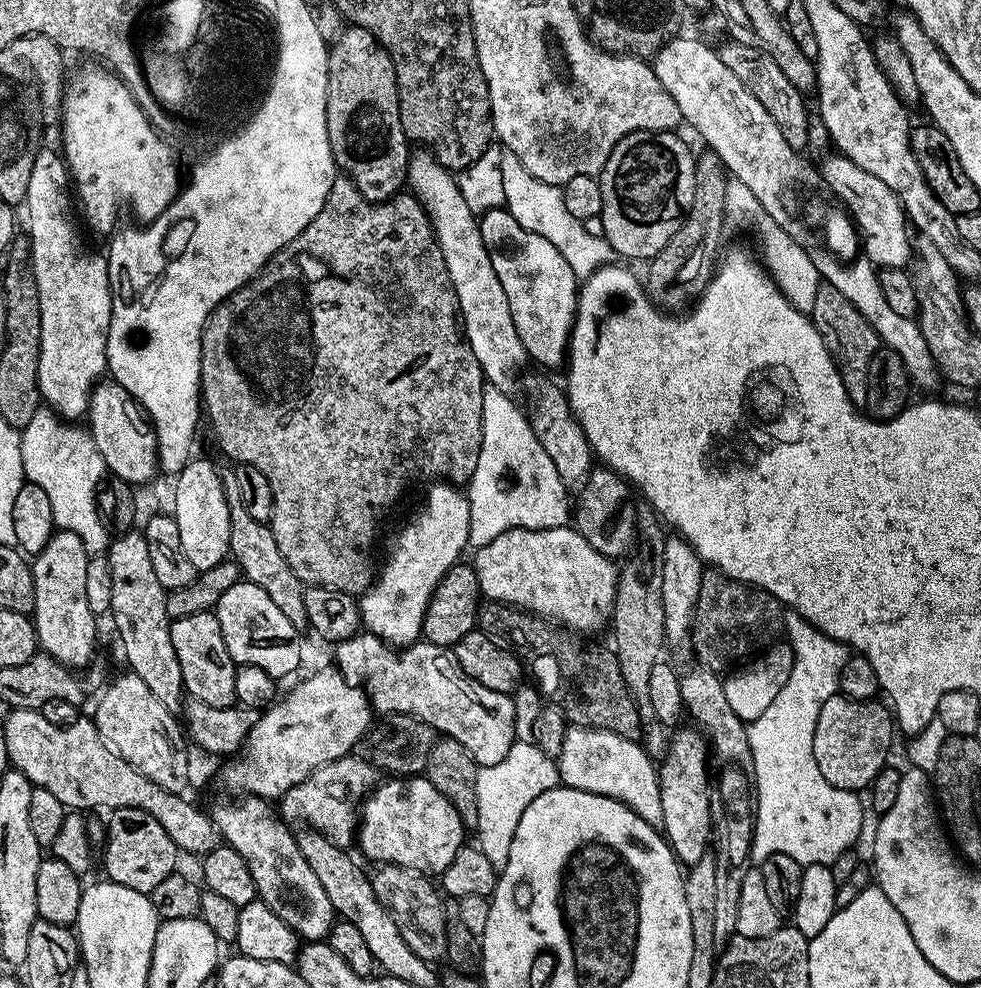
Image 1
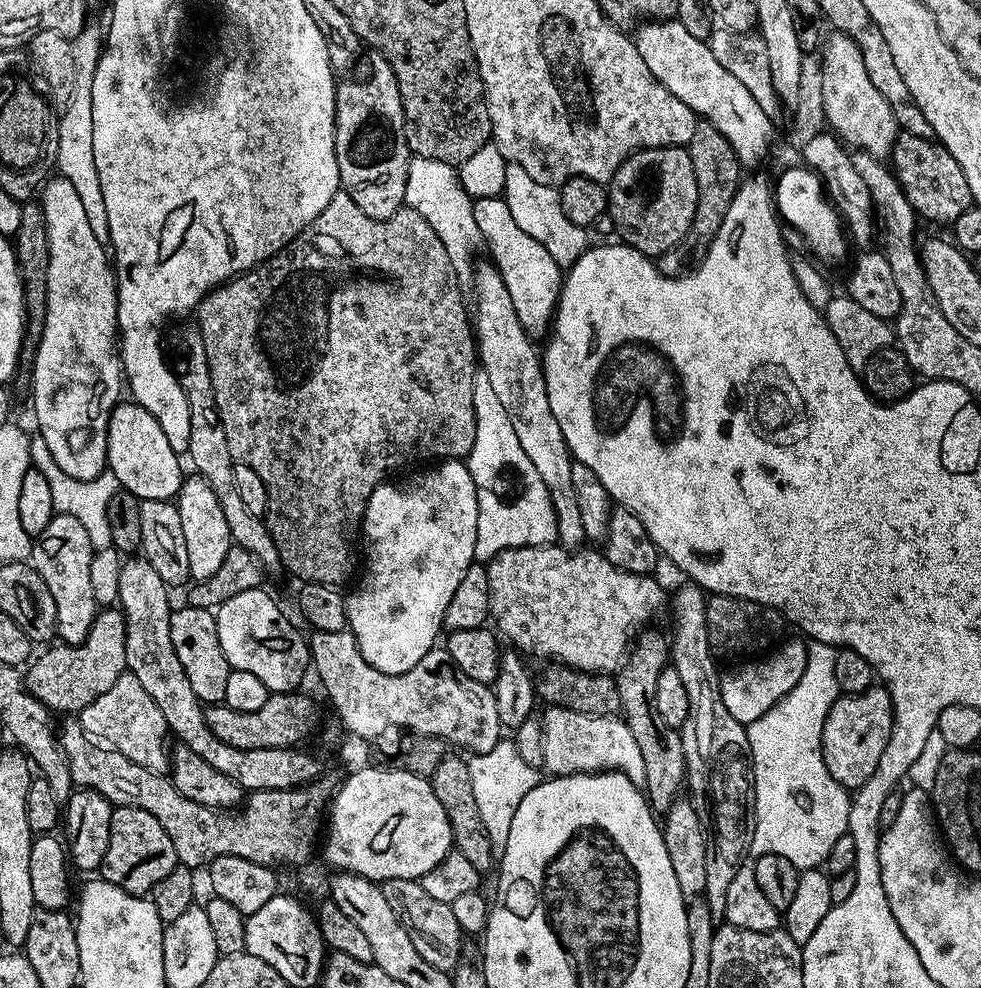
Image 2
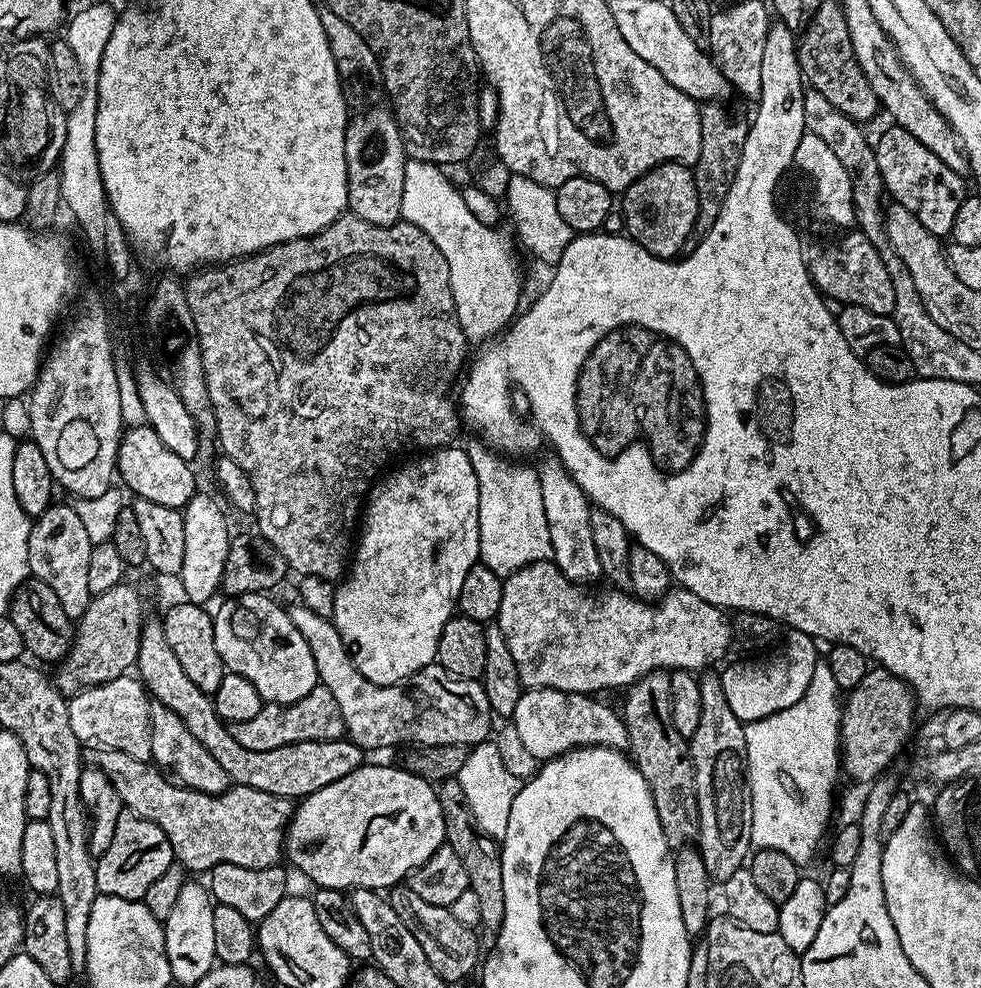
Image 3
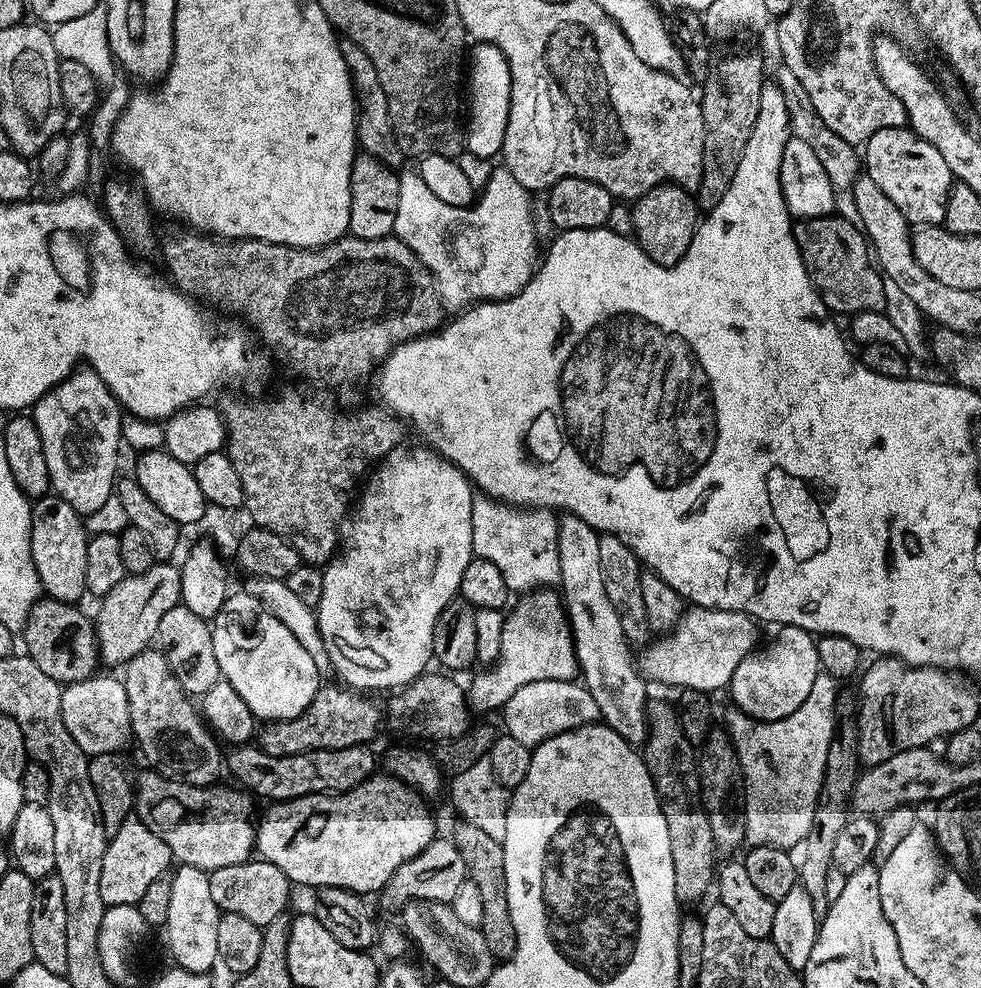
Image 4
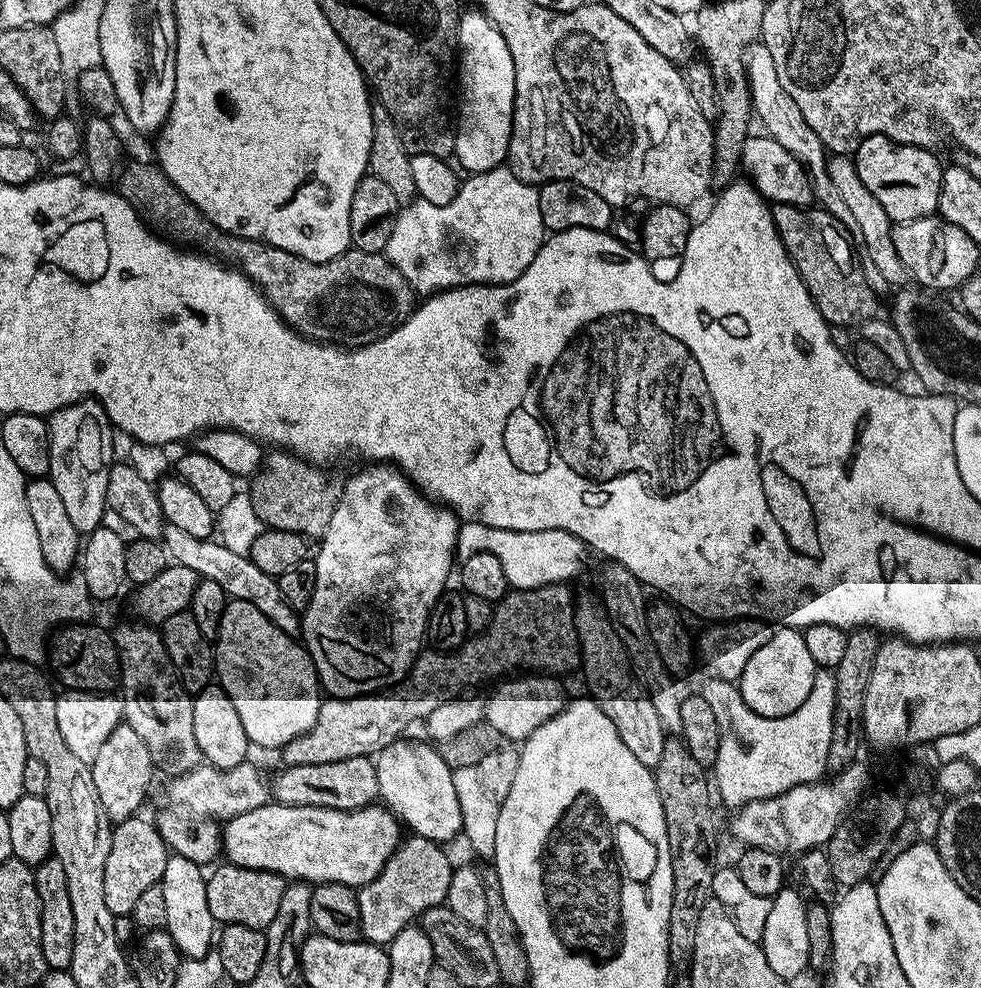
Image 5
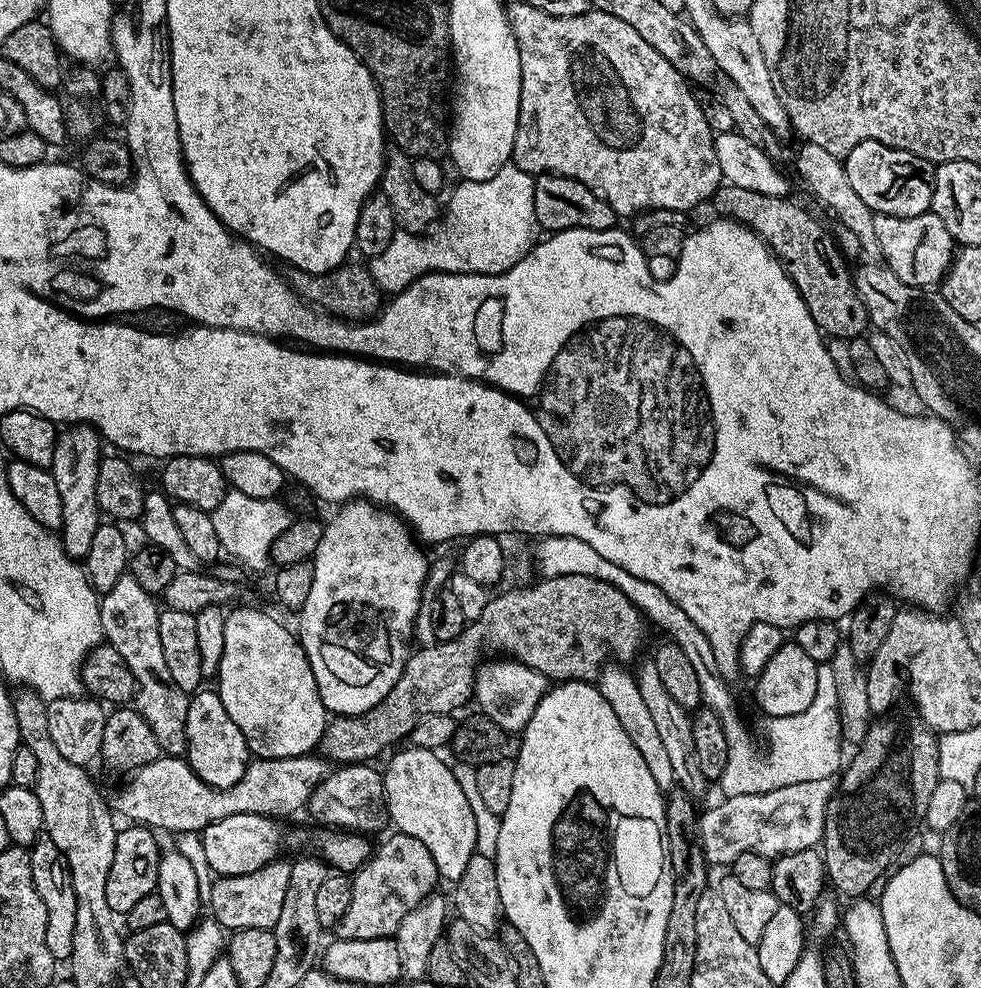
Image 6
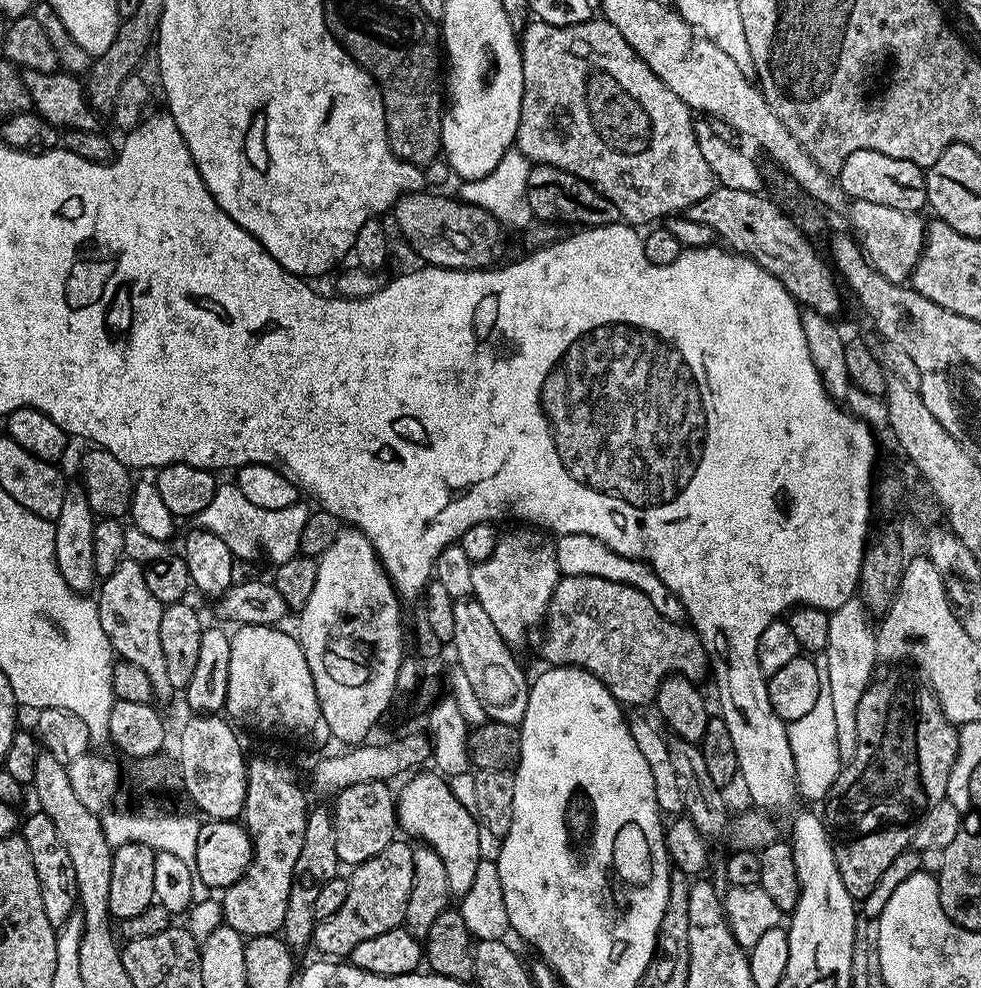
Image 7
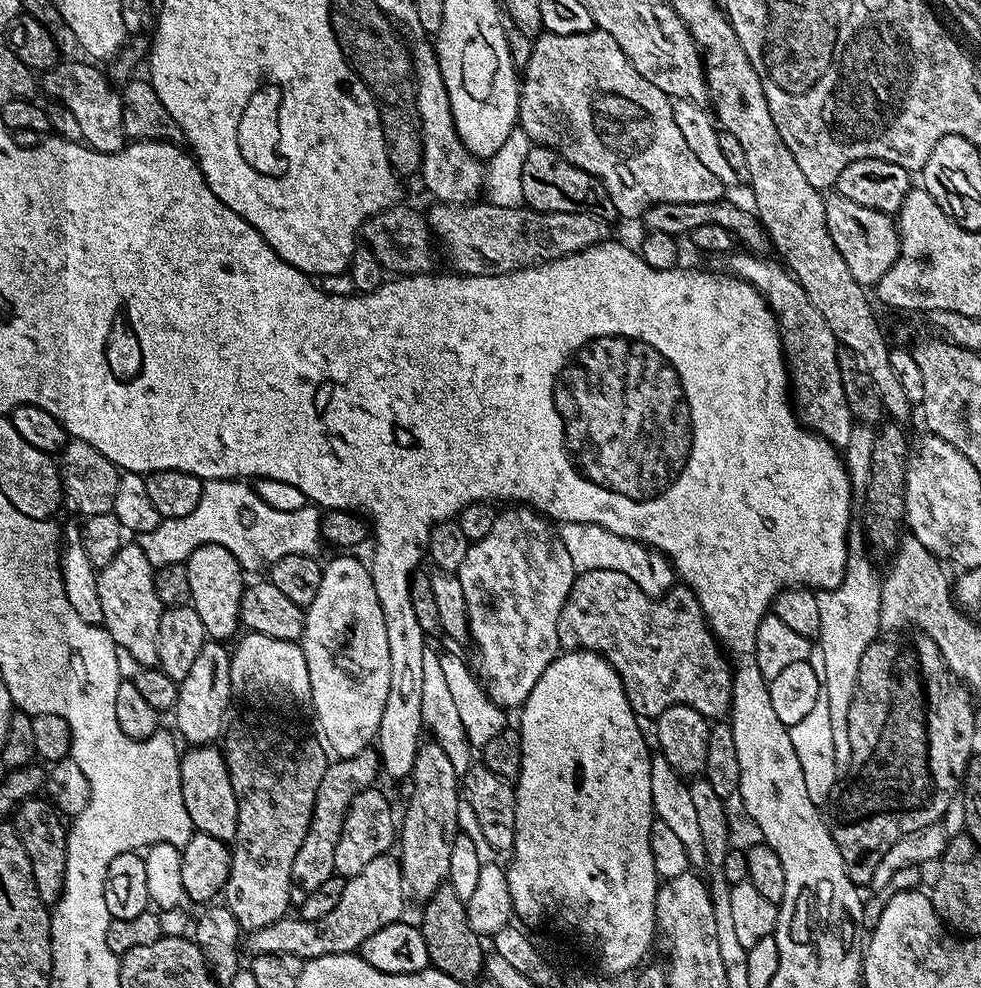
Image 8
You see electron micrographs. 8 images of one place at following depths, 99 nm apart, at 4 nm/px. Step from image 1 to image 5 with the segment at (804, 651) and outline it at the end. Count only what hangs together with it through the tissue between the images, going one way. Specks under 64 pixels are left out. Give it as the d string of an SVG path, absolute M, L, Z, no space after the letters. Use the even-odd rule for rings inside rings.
M817 671L810 698L806 698L794 714L778 718L754 714L754 710L746 706L739 687L733 681L715 678L705 681L702 695L714 709L714 719L720 731L714 788L719 803L721 800L728 810L738 809L751 800L774 798L799 784L813 784L828 772L836 701L836 678L831 671Z

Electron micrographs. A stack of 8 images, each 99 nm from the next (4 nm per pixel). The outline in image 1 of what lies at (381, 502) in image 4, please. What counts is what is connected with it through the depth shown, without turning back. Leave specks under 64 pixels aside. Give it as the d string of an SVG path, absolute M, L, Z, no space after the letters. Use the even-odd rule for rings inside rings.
M451 482L431 485L424 509L401 530L392 544L388 561L382 564L371 588L359 597L363 627L393 646L415 644L424 630L424 615L436 587L468 548L470 506L468 497Z

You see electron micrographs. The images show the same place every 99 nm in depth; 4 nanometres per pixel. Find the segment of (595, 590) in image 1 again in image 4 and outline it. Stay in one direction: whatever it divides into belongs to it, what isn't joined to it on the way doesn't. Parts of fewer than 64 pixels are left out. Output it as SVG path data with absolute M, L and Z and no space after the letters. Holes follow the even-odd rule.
M551 587L533 590L527 594L521 595L516 605L511 605L512 613L509 611L504 617L504 625L502 626L501 652L495 664L485 667L482 672L478 673L472 680L472 685L467 685L466 695L467 703L470 705L471 711L476 712L492 712L503 709L506 702L510 702L510 698L516 691L522 690L522 686L530 686L530 682L550 682L551 680L576 680L578 676L578 663L576 661L576 644L572 640L572 627L568 624L568 613L564 610L564 601L559 591L553 590ZM689 607L676 628L653 639L641 656L639 653L640 675L653 685L669 684L675 690L693 688L716 694L719 688L727 689L731 685L738 662L757 647L756 628L757 621L745 612Z

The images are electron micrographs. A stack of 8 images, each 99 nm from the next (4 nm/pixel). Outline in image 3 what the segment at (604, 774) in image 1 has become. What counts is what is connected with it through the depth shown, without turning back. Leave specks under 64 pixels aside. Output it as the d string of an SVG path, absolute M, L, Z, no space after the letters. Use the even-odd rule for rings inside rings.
M529 688L518 698L510 724L518 730L526 750L534 754L537 762L553 760L575 748L627 749L628 731L623 715L600 700L603 699L592 694L583 696L553 688Z

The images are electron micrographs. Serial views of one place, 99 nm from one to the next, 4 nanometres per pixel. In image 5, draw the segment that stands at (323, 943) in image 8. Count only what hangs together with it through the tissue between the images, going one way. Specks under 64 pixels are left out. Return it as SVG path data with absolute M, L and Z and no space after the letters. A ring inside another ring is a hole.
M408 837L401 839L377 876L359 889L360 935L367 943L387 946L403 928L419 921L423 912L441 907L448 899L454 861L430 838Z

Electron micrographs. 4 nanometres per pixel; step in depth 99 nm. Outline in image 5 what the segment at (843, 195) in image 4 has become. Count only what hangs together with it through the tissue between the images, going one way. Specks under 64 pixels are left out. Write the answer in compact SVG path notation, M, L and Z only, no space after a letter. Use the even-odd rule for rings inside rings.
M757 42L748 50L748 55L744 57L744 69L748 75L748 86L752 90L752 106L754 116L757 121L764 123L763 131L774 138L774 142L779 142L783 148L790 150L794 158L798 158L804 163L804 169L808 172L808 177L812 183L812 191L815 199L819 201L826 211L840 219L845 226L854 225L854 217L850 215L846 202L842 202L838 190L834 187L834 182L830 182L828 173L829 153L826 151L822 138L810 130L806 118L802 118L802 110L798 110L798 102L782 90L782 82L778 82L778 70L774 70L774 58L770 58L770 50L762 42Z

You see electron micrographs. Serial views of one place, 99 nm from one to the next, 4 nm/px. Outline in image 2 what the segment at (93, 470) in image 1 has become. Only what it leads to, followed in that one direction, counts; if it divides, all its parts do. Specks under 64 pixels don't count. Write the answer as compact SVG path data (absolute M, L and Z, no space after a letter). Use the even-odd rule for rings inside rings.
M39 434L31 437L29 454L31 467L38 469L46 478L46 482L50 482L50 498L54 498L55 511L61 516L78 518L78 522L82 522L82 527L86 529L86 534L90 534L93 549L111 548L110 522L106 522L106 510L110 506L110 498L114 498L114 494L121 491L118 478L114 478L114 474L107 470L98 474L98 478L93 480L70 478L70 474L66 474L66 470L62 470L56 465L46 442Z

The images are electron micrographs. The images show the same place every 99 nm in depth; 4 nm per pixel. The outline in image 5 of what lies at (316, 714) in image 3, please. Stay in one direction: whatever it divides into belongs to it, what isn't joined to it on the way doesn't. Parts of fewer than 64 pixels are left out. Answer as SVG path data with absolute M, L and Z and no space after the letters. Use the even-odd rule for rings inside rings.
M547 584L541 588L517 588L509 591L507 596L503 596L492 609L492 616L489 618L488 625L483 632L469 635L455 652L442 652L439 650L421 651L416 659L412 661L411 668L401 680L397 680L395 684L374 692L366 692L363 696L341 696L339 698L321 699L320 709L318 710L318 718L314 718L314 726L310 726L310 730L306 734L302 734L298 738L294 738L290 742L286 742L284 747L279 749L278 756L284 759L283 763L287 766L315 766L321 762L342 762L342 758L358 758L359 756L375 757L376 754L390 743L403 737L411 724L419 725L434 710L438 710L438 706L442 706L442 702L450 702L455 700L457 696L465 691L464 688L468 683L476 684L479 680L487 678L491 672L508 672L511 668L520 668L516 670L539 670L544 674L557 674L556 672L572 672L581 667L582 657L580 655L580 639L578 638L578 630L576 629L576 605L577 601L572 600L571 587L568 584Z

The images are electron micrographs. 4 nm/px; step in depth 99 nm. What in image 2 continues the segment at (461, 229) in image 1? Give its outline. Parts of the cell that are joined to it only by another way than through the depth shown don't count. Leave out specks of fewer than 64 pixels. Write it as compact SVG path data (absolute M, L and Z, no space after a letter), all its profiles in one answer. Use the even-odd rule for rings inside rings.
M477 263L474 268L474 335L478 364L482 375L490 378L494 395L502 401L502 407L510 418L510 426L514 426L514 434L518 434L518 443L522 450L526 450L526 458L534 462L534 470L538 470L542 482L546 482L546 490L554 506L557 541L569 550L576 550L583 545L580 543L585 543L586 537L582 530L578 497L574 494L574 461L558 426L558 418L554 418L554 410L550 410L542 356L538 348L532 345L535 343L522 322L518 322L518 313L514 310L514 302L510 302L510 293L506 291L506 282L502 282L502 274L498 274L495 263L487 263Z

